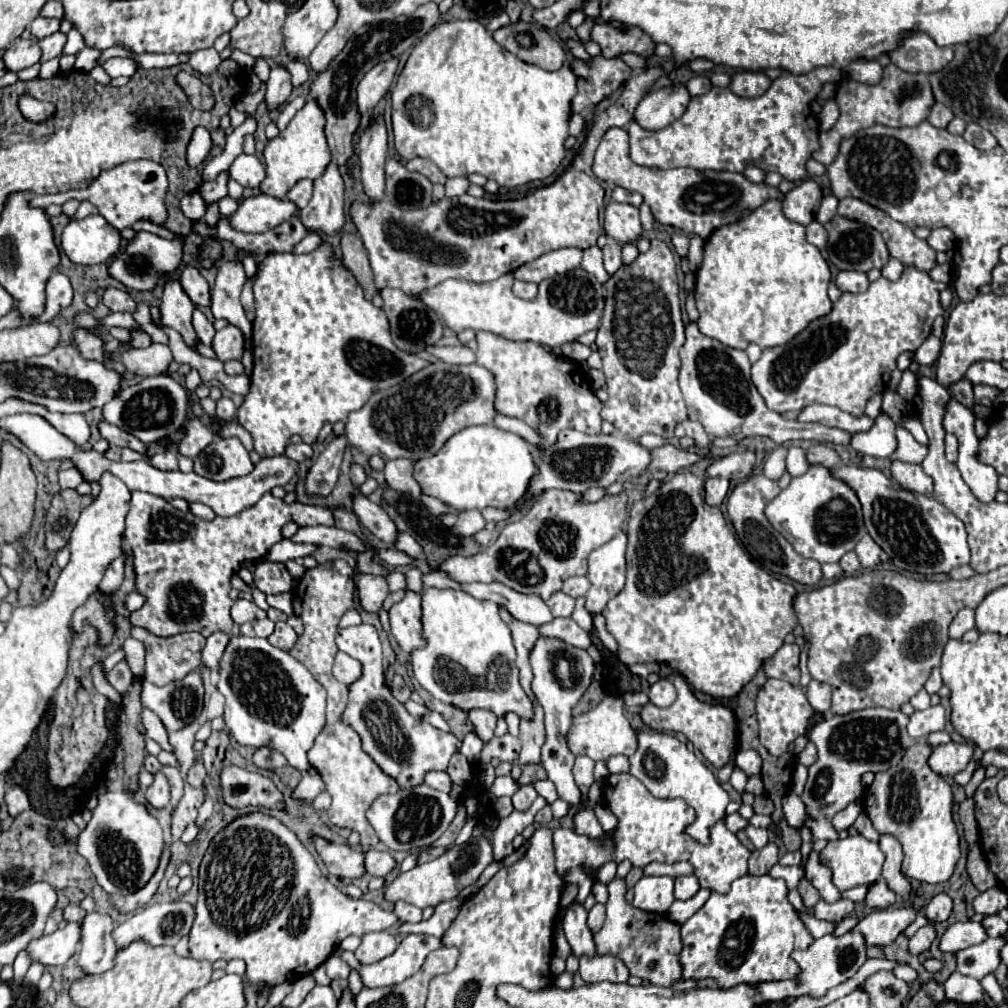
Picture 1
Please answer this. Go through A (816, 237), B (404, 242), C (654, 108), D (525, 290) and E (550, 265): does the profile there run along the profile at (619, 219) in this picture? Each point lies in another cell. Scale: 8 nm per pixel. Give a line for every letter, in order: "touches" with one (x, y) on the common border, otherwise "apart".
A: apart
B: touches (601, 216)
C: apart
D: apart
E: apart

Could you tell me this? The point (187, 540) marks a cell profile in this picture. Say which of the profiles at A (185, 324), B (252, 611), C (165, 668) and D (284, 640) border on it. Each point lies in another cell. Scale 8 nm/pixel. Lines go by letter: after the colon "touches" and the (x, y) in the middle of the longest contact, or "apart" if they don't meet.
A: apart
B: touches (230, 612)
C: touches (171, 635)
D: apart

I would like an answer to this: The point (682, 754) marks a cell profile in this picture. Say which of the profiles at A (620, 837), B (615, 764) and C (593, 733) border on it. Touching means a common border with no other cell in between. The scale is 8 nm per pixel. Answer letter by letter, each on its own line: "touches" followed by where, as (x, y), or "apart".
A: touches (686, 803)
B: touches (629, 764)
C: touches (636, 746)

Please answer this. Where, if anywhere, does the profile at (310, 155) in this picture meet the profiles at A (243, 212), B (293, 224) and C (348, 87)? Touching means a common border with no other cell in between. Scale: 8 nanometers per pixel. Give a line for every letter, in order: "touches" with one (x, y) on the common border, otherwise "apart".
A: touches (272, 196)
B: apart
C: touches (324, 126)

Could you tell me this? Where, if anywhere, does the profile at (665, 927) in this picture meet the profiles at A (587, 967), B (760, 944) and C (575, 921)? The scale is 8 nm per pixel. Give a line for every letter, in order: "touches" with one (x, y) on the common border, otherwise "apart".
A: touches (618, 957)
B: touches (679, 952)
C: touches (594, 942)

